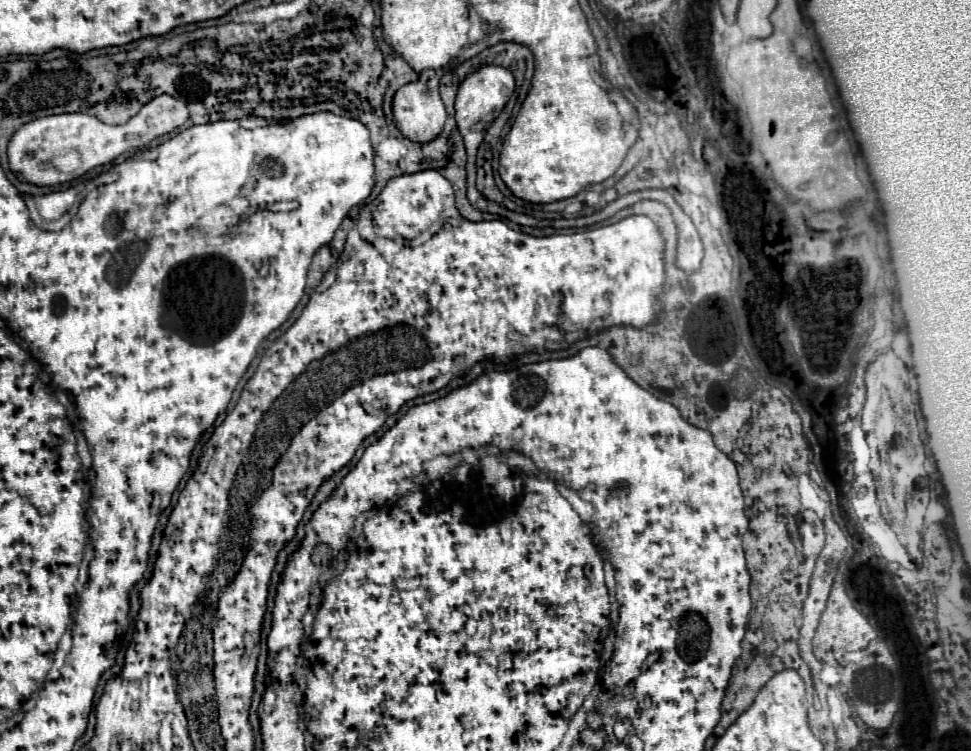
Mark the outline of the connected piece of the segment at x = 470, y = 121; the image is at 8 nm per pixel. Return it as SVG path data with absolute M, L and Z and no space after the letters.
M486 65L486 67L480 67L480 69L476 69L474 73L470 73L470 75L462 81L462 85L460 85L458 93L456 93L456 103L454 103L454 107L456 107L456 123L458 123L458 131L462 133L462 139L464 139L464 145L466 145L466 155L468 155L468 161L466 161L468 201L470 201L474 207L478 207L480 211L498 213L498 215L502 215L502 217L506 217L506 219L510 219L510 221L514 221L514 223L526 225L526 219L532 219L532 217L524 217L524 215L520 215L520 213L508 211L506 207L488 201L486 197L482 197L482 195L478 193L478 189L476 189L476 185L474 185L474 179L476 179L476 165L474 165L474 163L476 163L476 151L478 151L478 145L482 143L486 129L492 125L492 121L494 121L494 119L498 117L498 113L504 109L506 101L512 97L514 87L516 87L516 85L514 85L514 77L512 77L512 73L510 73L508 69L498 67L498 65Z

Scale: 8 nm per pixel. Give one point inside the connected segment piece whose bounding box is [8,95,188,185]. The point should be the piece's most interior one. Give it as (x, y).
(29, 152)

